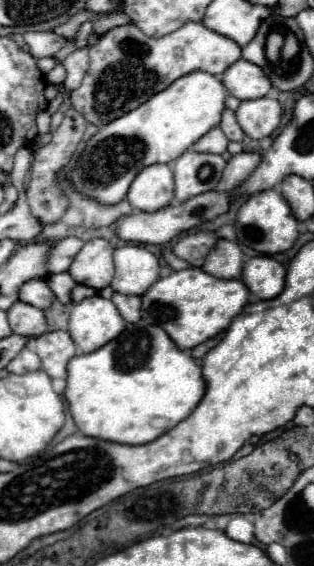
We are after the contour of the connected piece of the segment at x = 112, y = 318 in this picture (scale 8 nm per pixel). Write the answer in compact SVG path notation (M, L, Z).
M99 295L73 305L69 315L69 335L83 353L93 353L113 341L125 329L117 307Z

